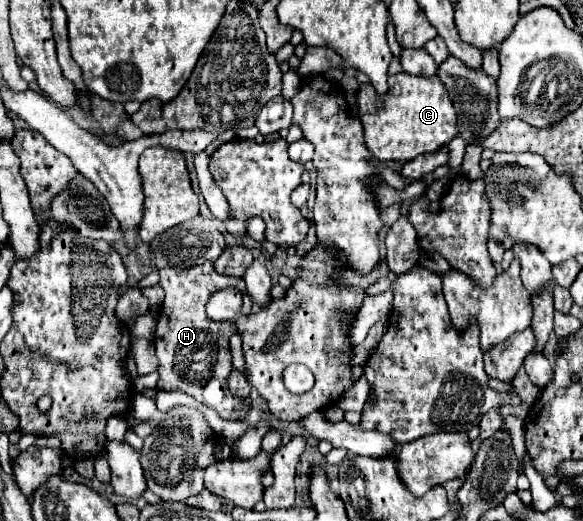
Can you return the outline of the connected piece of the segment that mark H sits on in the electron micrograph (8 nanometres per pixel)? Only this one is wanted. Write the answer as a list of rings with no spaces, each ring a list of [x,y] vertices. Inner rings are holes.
[[[205,262],[201,266],[193,266],[187,270],[179,268],[163,268],[159,270],[159,286],[165,290],[165,302],[159,310],[159,324],[155,330],[155,352],[159,358],[159,388],[165,392],[185,392],[199,402],[205,402],[213,410],[225,410],[229,420],[241,420],[251,410],[249,406],[235,408],[229,412],[225,406],[227,392],[227,376],[233,370],[231,352],[229,352],[229,338],[235,334],[235,324],[219,324],[211,320],[205,312],[207,300],[215,290],[221,288],[237,288],[245,296],[245,314],[251,312],[253,302],[251,296],[245,292],[245,282],[241,278],[229,278],[215,272],[213,262]]]

